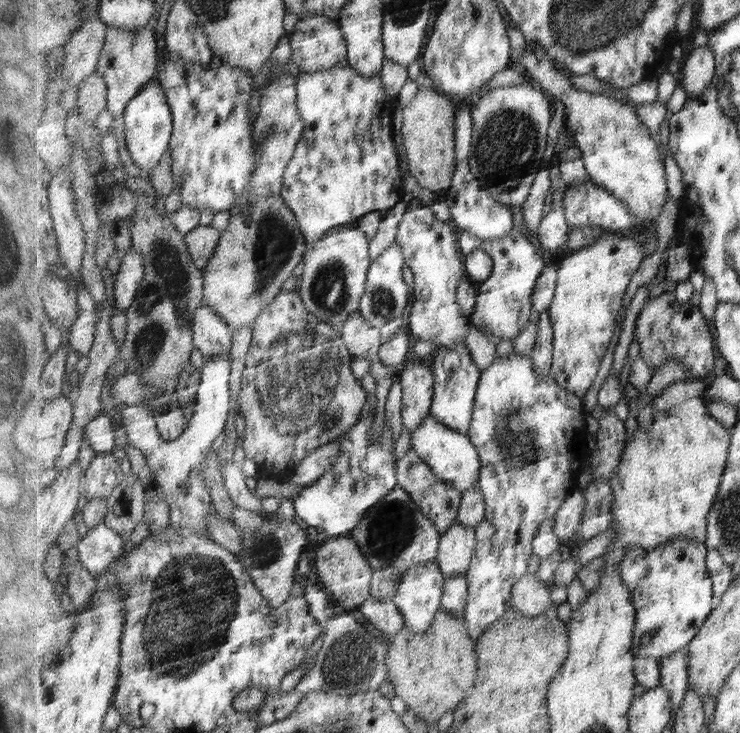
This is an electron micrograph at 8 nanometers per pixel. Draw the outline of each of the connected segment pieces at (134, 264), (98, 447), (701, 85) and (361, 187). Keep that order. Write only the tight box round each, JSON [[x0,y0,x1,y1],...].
[[114,249,145,311],[84,412,115,454],[680,44,716,100],[281,63,404,249]]

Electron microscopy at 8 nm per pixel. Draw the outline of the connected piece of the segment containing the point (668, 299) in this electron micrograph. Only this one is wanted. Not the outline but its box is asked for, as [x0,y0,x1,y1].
[634,291,715,380]

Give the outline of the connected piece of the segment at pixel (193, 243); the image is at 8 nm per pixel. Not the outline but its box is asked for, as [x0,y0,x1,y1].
[185,225,221,270]

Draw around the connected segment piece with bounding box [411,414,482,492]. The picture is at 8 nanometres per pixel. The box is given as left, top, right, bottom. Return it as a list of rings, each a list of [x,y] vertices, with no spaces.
[[[430,414],[415,432],[412,433],[412,449],[414,449],[425,462],[429,463],[437,478],[451,482],[457,490],[472,489],[480,479],[482,462],[477,448],[473,445],[468,434],[461,434],[452,427],[445,426],[440,419]]]

